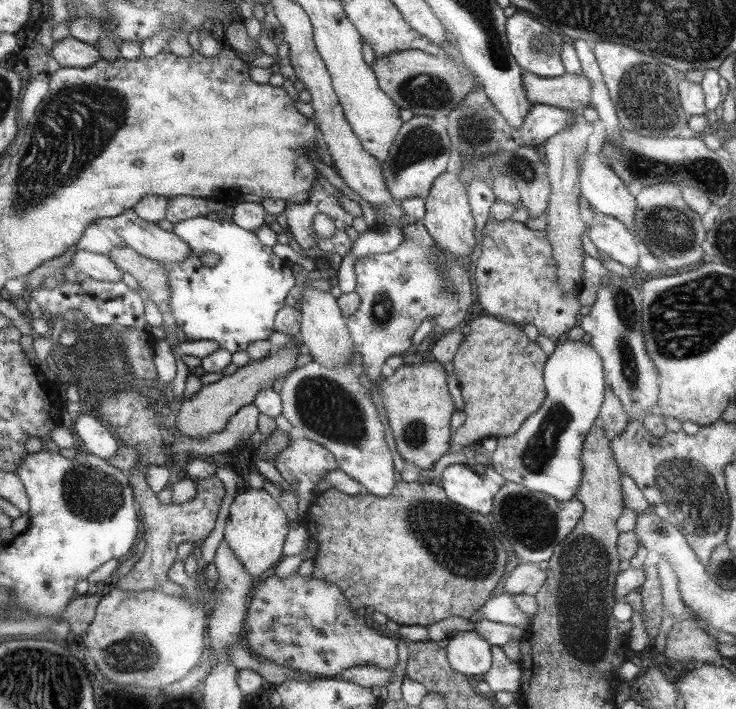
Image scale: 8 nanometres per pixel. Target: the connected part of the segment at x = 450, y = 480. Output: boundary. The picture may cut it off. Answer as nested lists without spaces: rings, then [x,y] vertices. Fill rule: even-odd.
[[[450,464],[441,471],[441,486],[448,500],[479,514],[491,514],[493,490],[485,482],[485,474],[477,473],[470,464]]]

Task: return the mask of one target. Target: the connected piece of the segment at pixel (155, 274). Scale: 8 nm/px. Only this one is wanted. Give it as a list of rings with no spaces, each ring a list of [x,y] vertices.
[[[124,246],[113,247],[107,256],[121,272],[128,272],[137,282],[143,296],[151,299],[162,316],[159,325],[169,339],[169,344],[176,344],[174,318],[170,311],[170,286],[168,274],[162,263],[158,263],[137,254],[132,248]]]

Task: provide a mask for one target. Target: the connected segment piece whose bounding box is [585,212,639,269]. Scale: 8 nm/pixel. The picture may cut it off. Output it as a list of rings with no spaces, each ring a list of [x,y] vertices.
[[[592,212],[587,215],[588,229],[586,235],[607,256],[633,269],[637,265],[639,255],[633,241],[633,233],[623,223],[612,216],[603,216],[601,213]]]

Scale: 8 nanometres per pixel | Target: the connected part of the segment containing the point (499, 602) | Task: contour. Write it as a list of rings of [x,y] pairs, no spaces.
[[[505,592],[495,594],[495,597],[488,598],[486,603],[475,614],[472,614],[468,620],[476,622],[479,619],[487,619],[504,625],[516,626],[525,631],[529,624],[529,616],[517,608],[512,600],[513,595]]]

